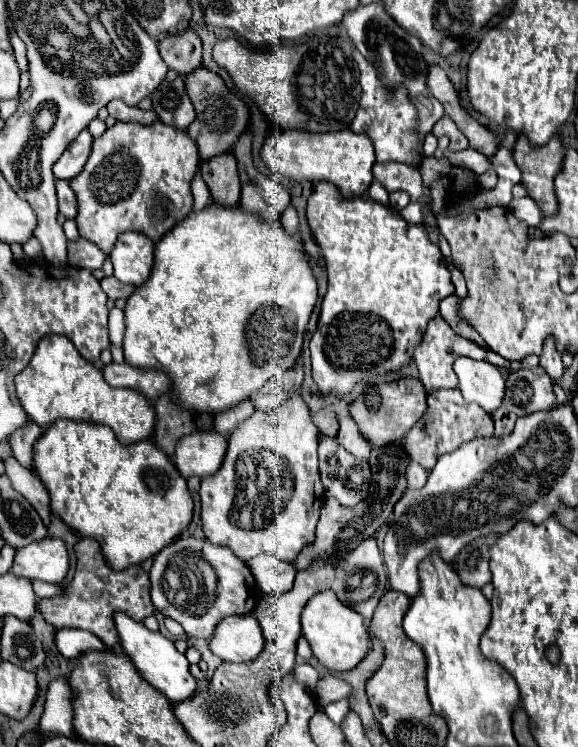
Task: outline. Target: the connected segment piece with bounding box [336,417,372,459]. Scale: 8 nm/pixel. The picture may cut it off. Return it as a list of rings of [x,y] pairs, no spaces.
[[[340,417],[340,429],[338,429],[338,435],[336,435],[336,441],[346,449],[350,451],[352,455],[360,457],[360,459],[368,459],[370,457],[370,443],[360,435],[356,423],[352,417]]]

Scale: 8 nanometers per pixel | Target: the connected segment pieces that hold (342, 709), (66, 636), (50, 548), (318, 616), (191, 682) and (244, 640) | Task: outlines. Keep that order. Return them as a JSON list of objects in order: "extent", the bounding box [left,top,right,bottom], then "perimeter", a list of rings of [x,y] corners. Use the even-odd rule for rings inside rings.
[{"extent":[324,699,350,725],"perimeter":[[[342,699],[342,701],[334,701],[334,703],[326,705],[324,711],[326,711],[326,715],[328,715],[336,725],[342,725],[342,721],[346,719],[346,715],[348,715],[348,711],[350,711],[350,705],[348,705],[346,699]]]},{"extent":[56,629,106,659],"perimeter":[[[60,629],[56,631],[56,647],[66,659],[76,659],[84,651],[100,651],[106,649],[106,645],[92,635],[90,631],[80,631],[80,629]]]},{"extent":[12,537,68,583],"perimeter":[[[46,537],[16,551],[12,573],[26,579],[60,583],[68,573],[68,553],[62,539]]]},{"extent":[302,591,372,671],"perimeter":[[[320,591],[306,603],[302,611],[302,633],[308,639],[314,657],[332,671],[348,671],[356,667],[372,647],[364,617],[344,605],[334,591]]]},{"extent":[112,611,198,703],"perimeter":[[[120,611],[112,619],[114,619],[114,627],[118,631],[118,639],[120,639],[124,653],[132,659],[132,663],[136,665],[136,669],[144,681],[148,681],[152,687],[162,691],[172,703],[180,703],[180,701],[192,697],[192,693],[198,687],[196,679],[190,673],[190,663],[186,661],[184,653],[176,651],[172,641],[168,641],[162,633],[148,631],[140,621],[134,621]]]},{"extent":[210,615,264,663],"perimeter":[[[234,615],[224,619],[210,641],[210,651],[228,663],[250,663],[260,655],[264,635],[252,615]]]}]

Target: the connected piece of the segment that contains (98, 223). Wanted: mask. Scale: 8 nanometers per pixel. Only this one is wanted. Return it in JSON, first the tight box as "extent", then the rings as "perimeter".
{"extent":[70,121,198,255],"perimeter":[[[156,121],[150,127],[138,123],[116,123],[106,129],[106,133],[92,143],[92,153],[82,169],[82,173],[70,181],[72,191],[78,201],[76,225],[80,237],[96,243],[106,255],[112,251],[118,235],[124,231],[138,231],[158,241],[160,233],[156,223],[142,219],[146,215],[144,193],[154,189],[162,177],[170,177],[164,181],[170,189],[182,195],[184,205],[176,215],[176,221],[182,221],[192,211],[192,193],[190,181],[198,171],[198,149],[196,143],[188,137],[186,131],[178,131]]]}

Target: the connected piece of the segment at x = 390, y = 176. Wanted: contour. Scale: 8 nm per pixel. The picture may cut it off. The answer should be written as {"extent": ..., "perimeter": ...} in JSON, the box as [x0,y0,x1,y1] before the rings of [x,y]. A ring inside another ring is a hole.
{"extent":[372,163,422,201],"perimeter":[[[376,163],[372,171],[374,171],[374,179],[384,183],[384,189],[388,193],[406,189],[412,201],[418,201],[422,197],[422,179],[416,167],[404,163]]]}

